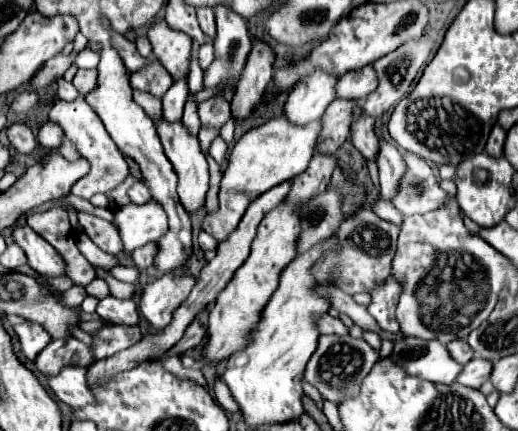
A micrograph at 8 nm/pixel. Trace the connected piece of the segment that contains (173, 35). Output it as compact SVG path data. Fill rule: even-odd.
M166 20L152 24L146 36L154 48L156 60L160 60L164 68L168 68L174 80L188 74L190 50L192 50L190 36L184 36L184 32L176 32L168 28Z

